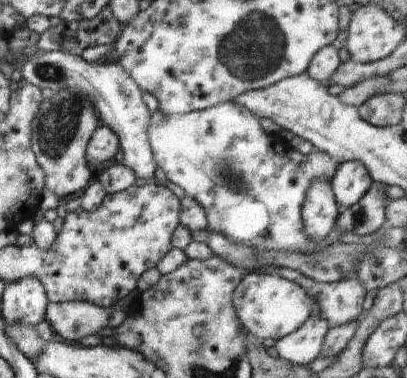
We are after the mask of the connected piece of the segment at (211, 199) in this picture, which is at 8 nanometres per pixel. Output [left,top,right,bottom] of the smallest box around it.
[147,101,339,254]

